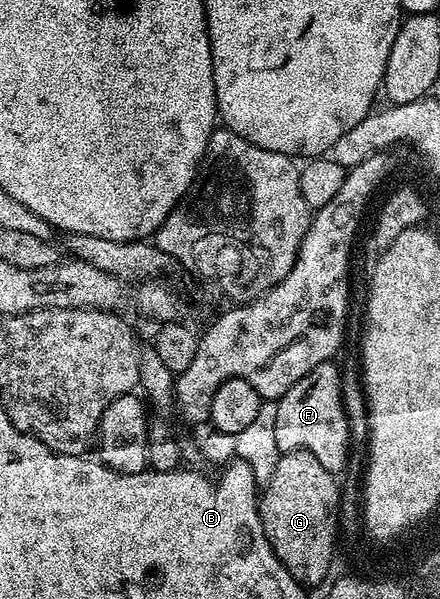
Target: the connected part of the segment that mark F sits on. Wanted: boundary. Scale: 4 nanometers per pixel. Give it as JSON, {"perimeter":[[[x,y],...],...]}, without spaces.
{"perimeter":[[[335,362],[320,363],[302,381],[290,385],[290,389],[278,400],[278,425],[274,433],[278,437],[278,449],[285,451],[309,451],[328,471],[340,473],[348,463],[348,415],[344,412],[344,383]]]}

